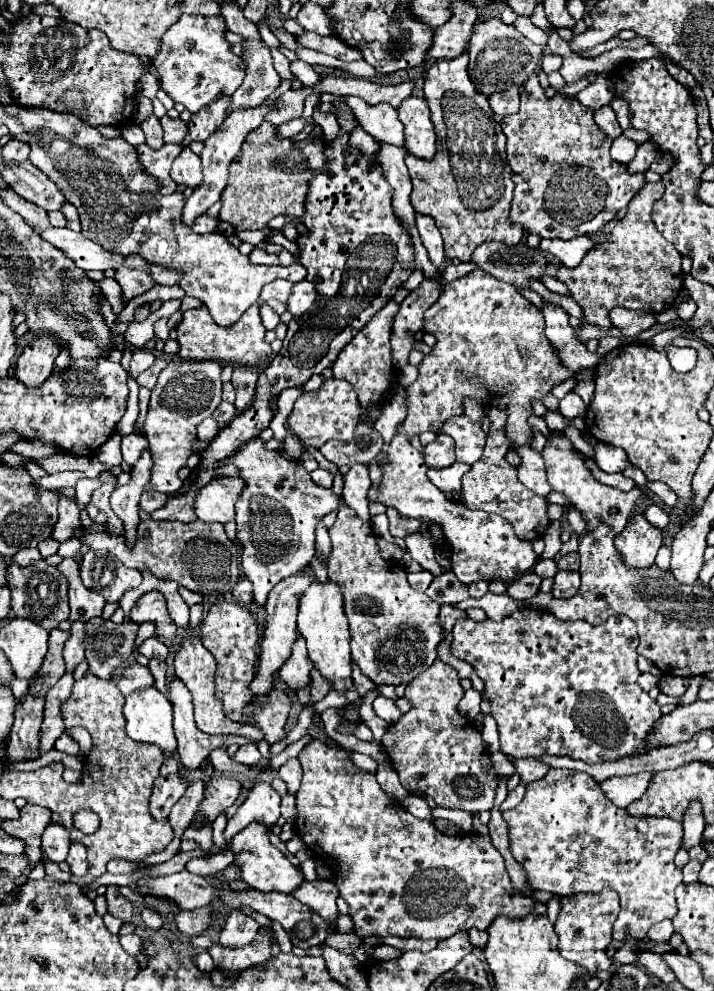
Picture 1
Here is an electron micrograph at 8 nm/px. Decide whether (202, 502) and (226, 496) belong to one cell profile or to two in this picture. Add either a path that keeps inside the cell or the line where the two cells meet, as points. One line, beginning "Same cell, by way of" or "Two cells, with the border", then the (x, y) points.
Same cell, by way of (215, 499)

